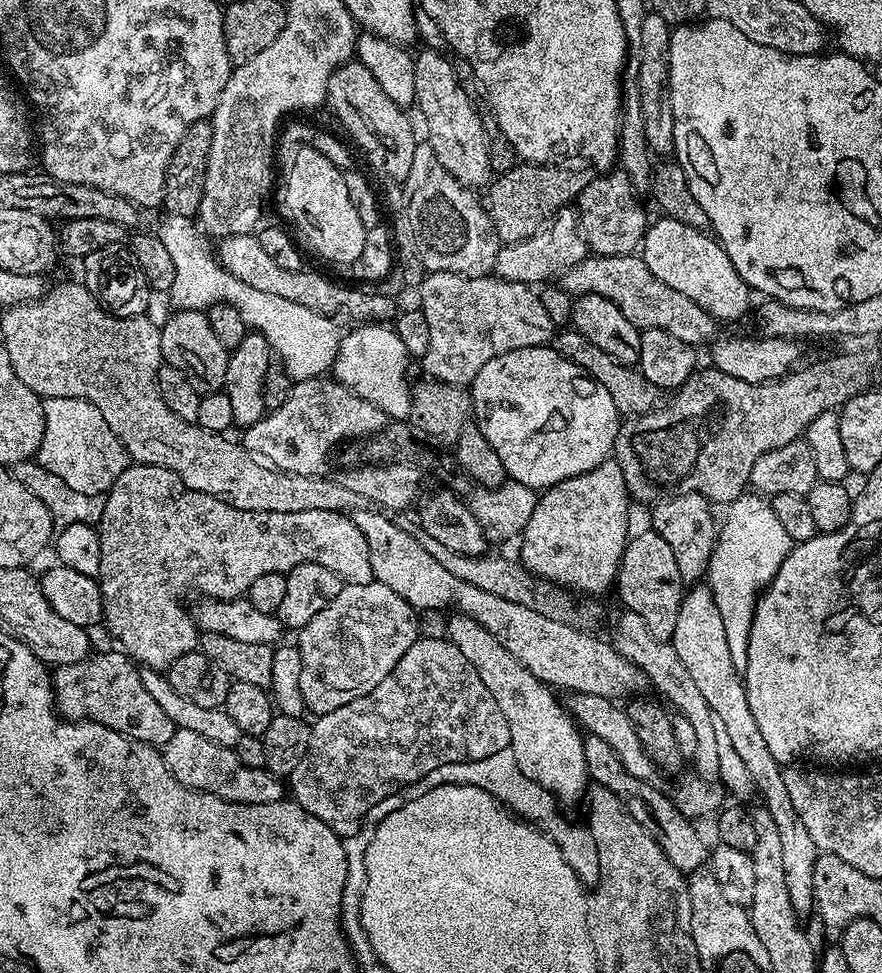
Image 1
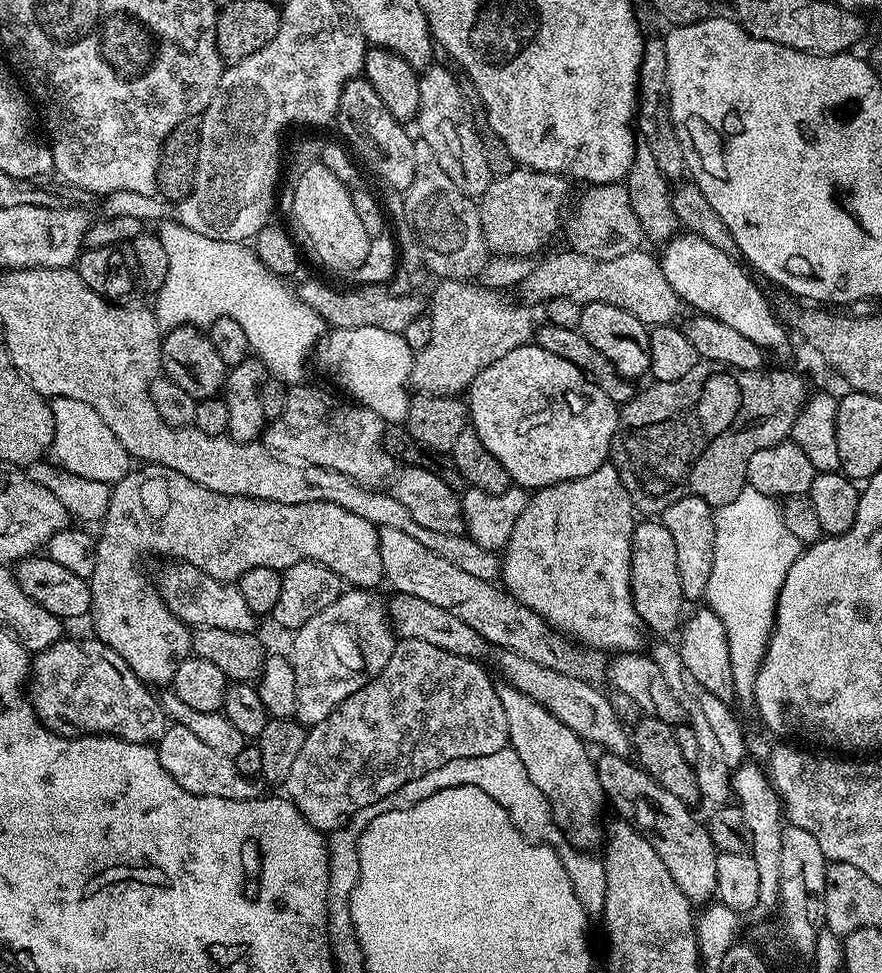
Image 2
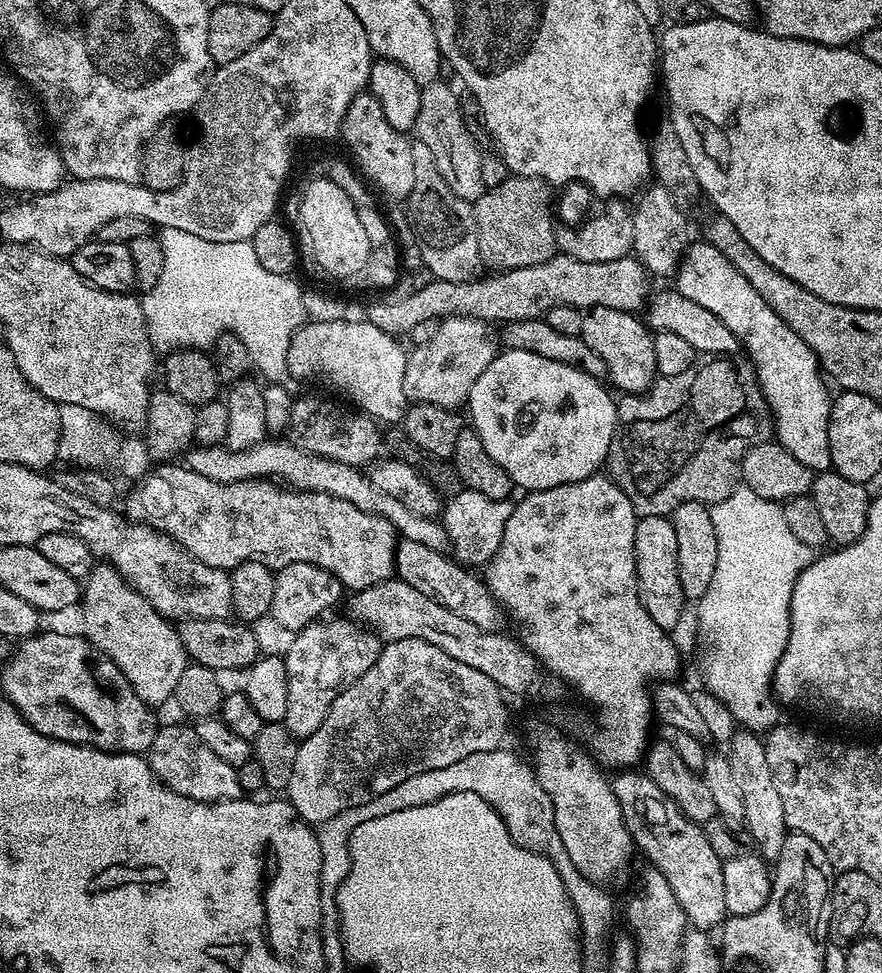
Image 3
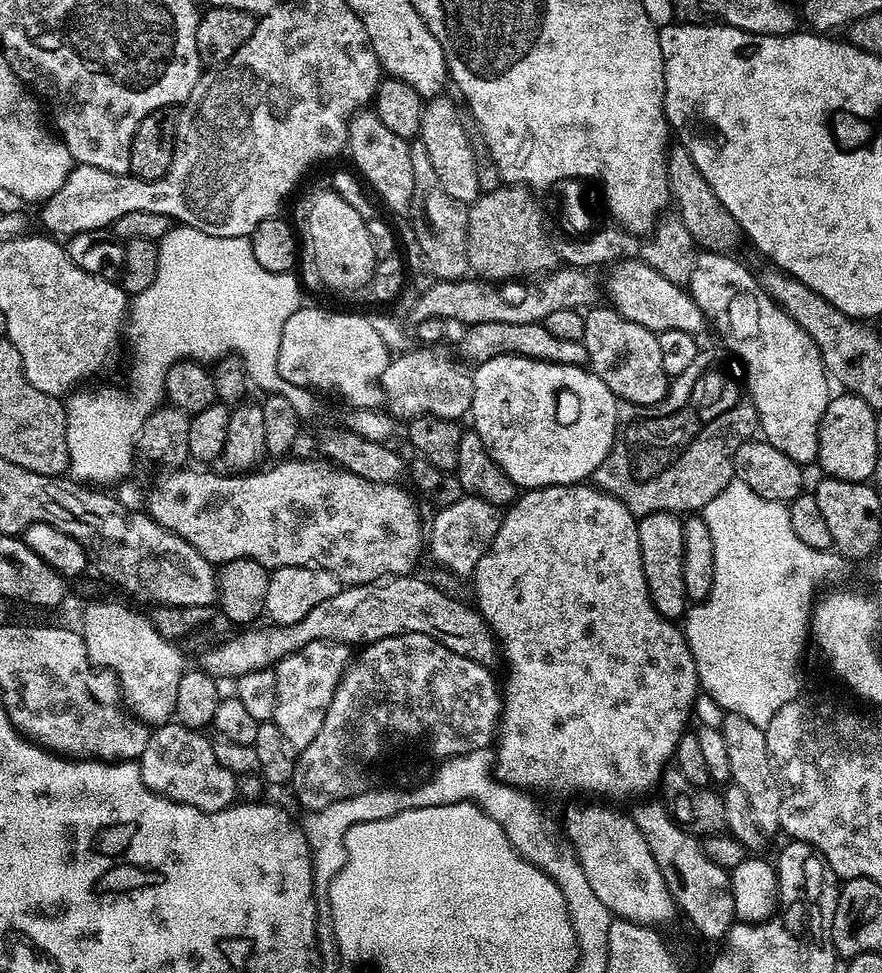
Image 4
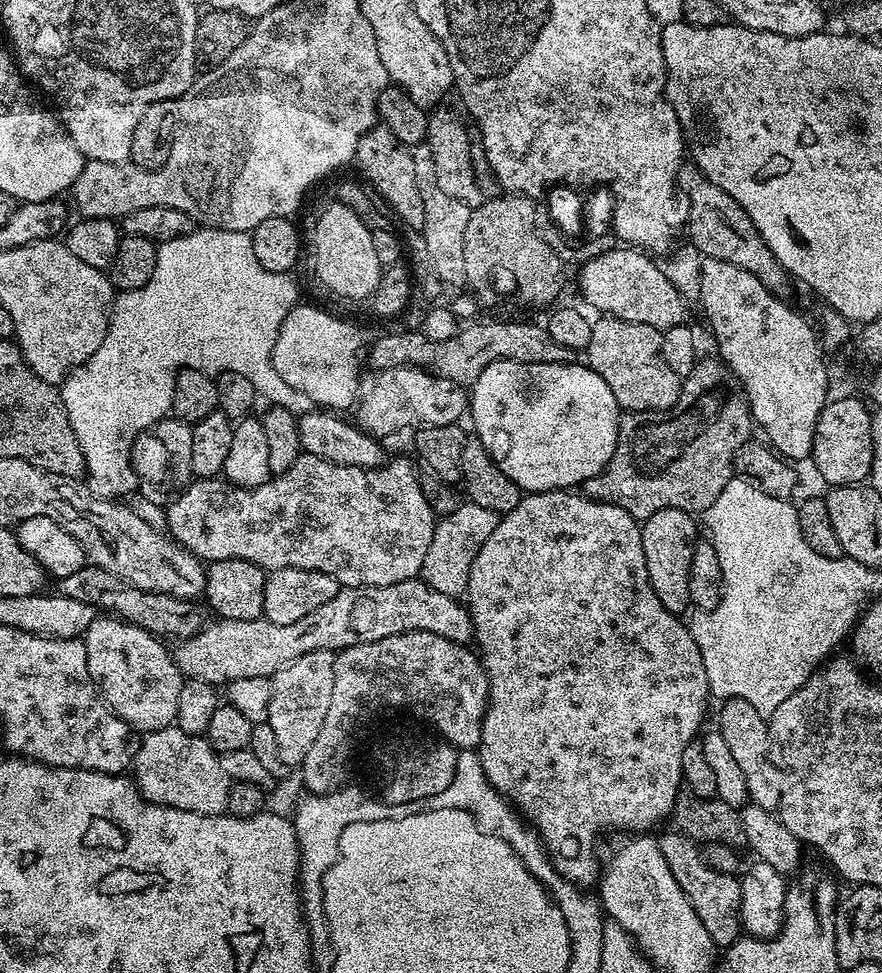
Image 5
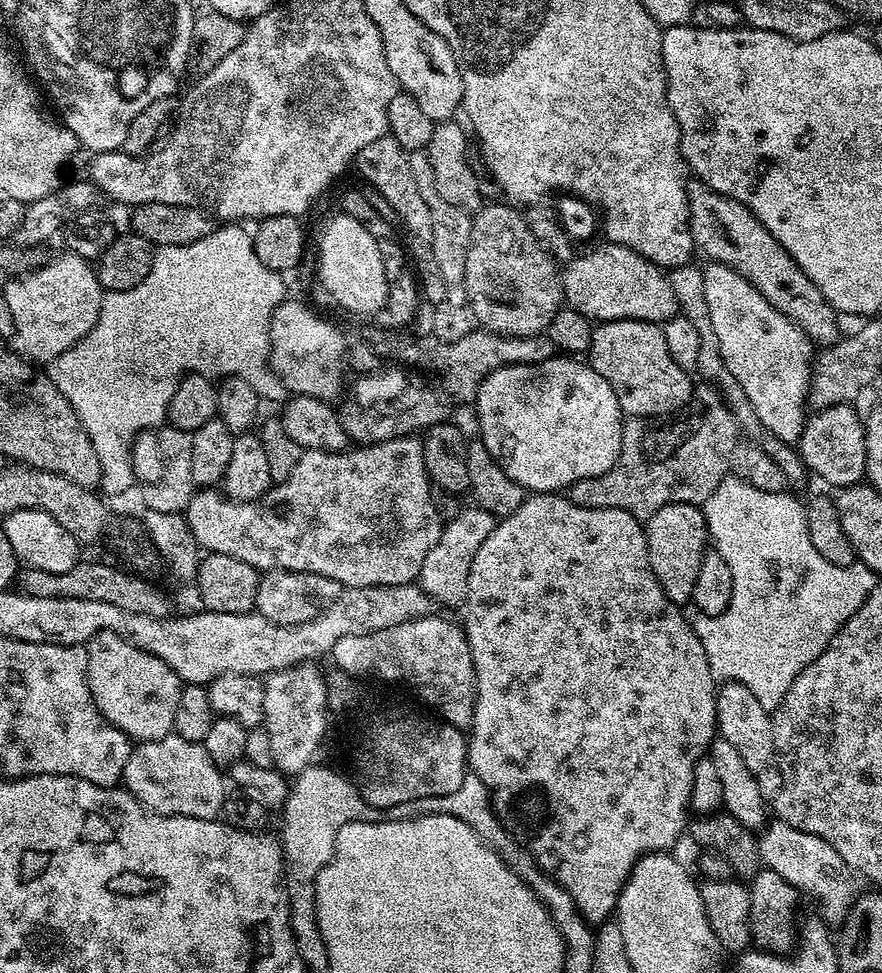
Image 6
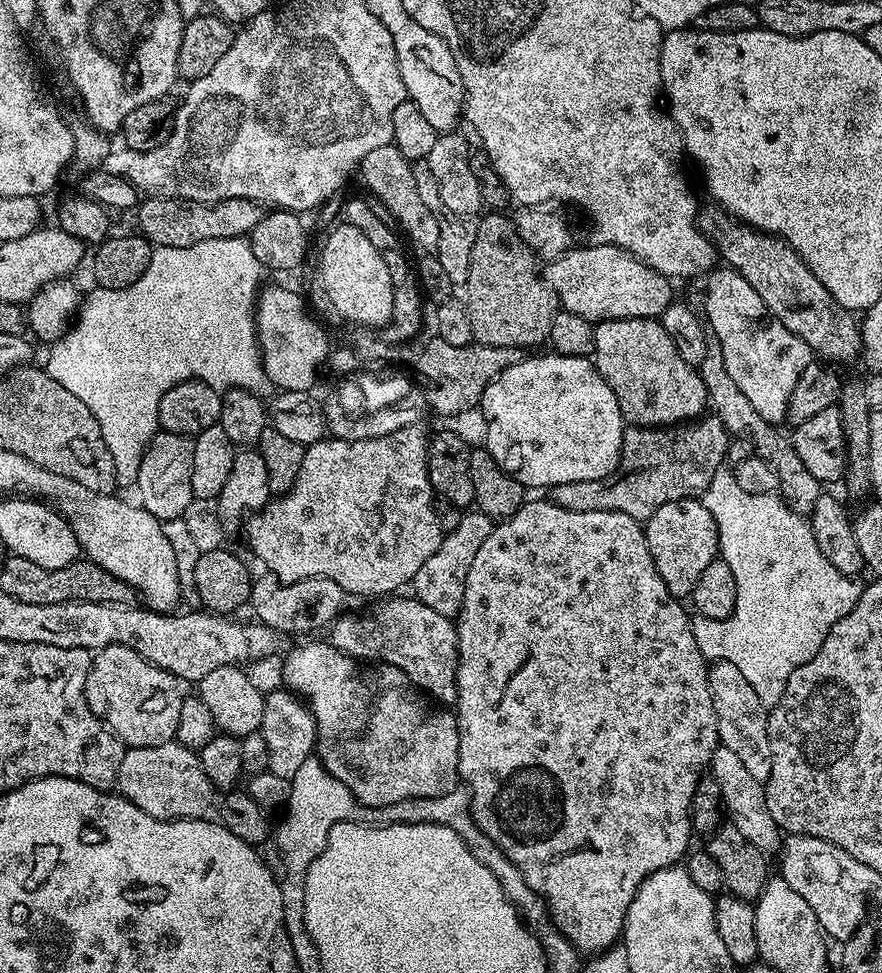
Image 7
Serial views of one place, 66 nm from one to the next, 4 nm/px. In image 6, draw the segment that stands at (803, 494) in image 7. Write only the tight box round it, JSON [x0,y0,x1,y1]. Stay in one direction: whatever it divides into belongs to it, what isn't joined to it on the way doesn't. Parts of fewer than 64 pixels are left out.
[668,262,806,485]

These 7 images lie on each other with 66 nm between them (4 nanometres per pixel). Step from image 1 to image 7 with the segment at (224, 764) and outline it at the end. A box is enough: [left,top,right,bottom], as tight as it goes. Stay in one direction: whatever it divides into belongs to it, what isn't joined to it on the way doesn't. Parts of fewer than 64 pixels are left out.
[116,740,218,820]

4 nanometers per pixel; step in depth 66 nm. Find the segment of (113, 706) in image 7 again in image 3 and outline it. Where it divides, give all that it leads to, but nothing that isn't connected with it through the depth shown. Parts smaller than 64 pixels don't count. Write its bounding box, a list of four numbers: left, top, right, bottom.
[82,562,189,706]

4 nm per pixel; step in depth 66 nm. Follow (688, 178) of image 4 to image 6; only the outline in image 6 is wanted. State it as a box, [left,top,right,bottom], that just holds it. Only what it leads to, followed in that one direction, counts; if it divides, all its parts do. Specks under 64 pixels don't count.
[687,178,841,346]

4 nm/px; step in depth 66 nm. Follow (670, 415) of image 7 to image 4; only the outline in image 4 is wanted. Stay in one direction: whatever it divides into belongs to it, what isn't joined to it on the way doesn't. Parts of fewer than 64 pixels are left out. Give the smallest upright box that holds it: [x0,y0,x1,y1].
[582,306,670,404]

